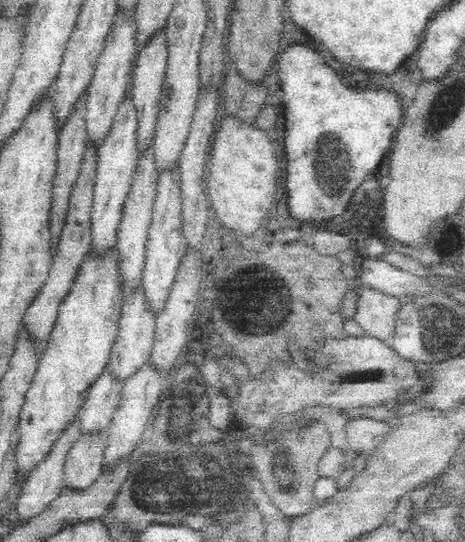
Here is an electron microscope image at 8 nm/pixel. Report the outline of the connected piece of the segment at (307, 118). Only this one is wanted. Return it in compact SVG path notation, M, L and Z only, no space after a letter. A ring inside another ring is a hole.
M293 42L284 47L277 64L280 86L285 90L282 102L287 128L289 211L301 221L335 218L347 206L353 190L377 168L390 148L393 132L404 115L404 104L391 88L357 90L347 86L325 58L307 44ZM331 134L337 134L337 138ZM329 140L339 140L339 148L337 144L333 148L335 152L327 152Z

